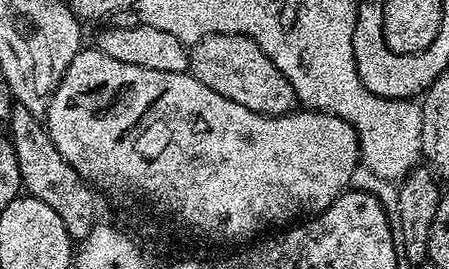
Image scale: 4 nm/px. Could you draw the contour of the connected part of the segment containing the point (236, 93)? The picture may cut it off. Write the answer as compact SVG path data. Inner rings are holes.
M218 33L191 44L188 71L202 85L214 89L214 93L222 93L222 97L238 101L238 105L246 105L246 109L259 115L287 115L298 103L290 81L278 73L260 46L245 35Z

